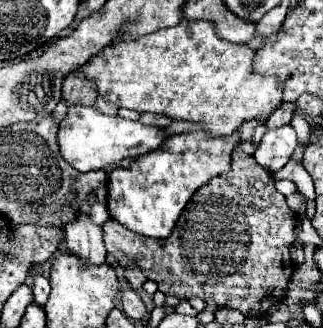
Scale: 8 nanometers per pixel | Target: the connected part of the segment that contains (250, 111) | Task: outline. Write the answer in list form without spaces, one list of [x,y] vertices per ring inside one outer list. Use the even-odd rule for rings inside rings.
[[[181,18],[177,26],[133,40],[117,38],[83,70],[87,78],[95,80],[99,94],[121,108],[201,122],[209,134],[227,136],[247,120],[267,118],[283,102],[281,80],[255,74],[251,68],[253,56],[253,48],[221,40],[213,24]]]

